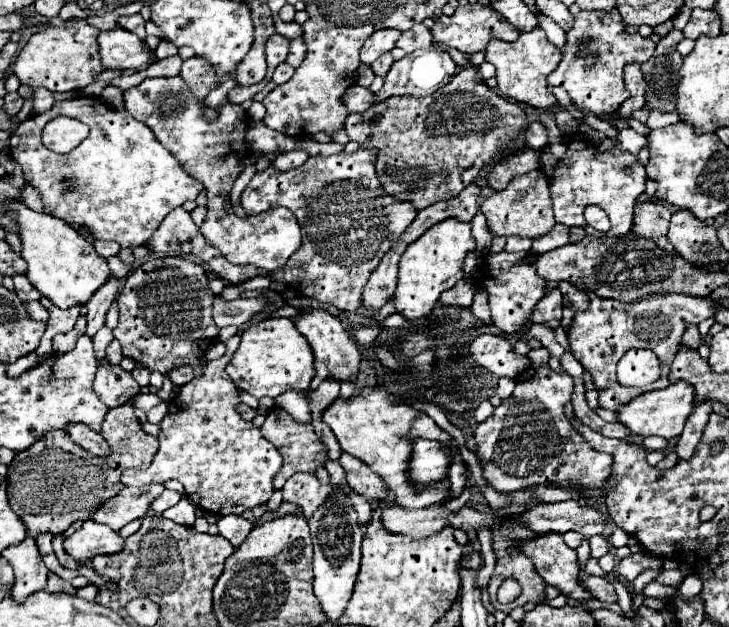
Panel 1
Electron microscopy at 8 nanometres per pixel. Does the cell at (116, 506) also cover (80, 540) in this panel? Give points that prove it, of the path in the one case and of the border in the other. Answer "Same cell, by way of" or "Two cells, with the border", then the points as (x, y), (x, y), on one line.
Two cells, with the border (91, 518), (93, 521), (95, 521), (95, 523), (102, 523), (108, 525), (109, 527), (111, 527), (111, 529), (113, 529), (113, 531), (119, 532)

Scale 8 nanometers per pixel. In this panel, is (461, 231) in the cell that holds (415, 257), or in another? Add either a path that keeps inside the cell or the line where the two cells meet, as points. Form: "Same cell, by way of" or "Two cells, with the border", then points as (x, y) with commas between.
Same cell, by way of (436, 232)

